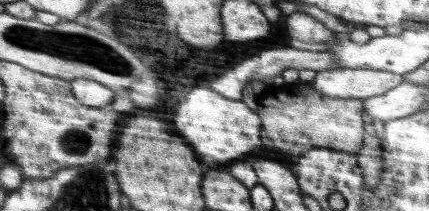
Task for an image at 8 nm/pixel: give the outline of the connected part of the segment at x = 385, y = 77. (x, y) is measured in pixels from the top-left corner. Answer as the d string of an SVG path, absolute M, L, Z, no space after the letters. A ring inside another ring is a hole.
M338 68L316 73L312 85L316 91L333 98L366 100L384 95L403 80L402 76L388 71Z

